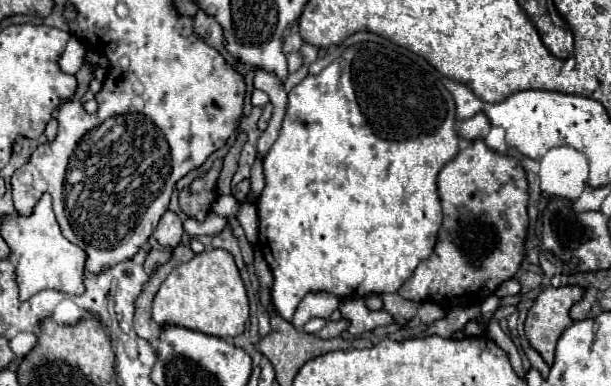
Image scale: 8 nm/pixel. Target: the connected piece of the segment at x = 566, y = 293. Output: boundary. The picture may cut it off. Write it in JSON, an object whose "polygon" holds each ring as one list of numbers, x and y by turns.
{"polygon":[[547,286,537,296,525,320,525,334,531,346,543,356,543,360,551,366,555,356,555,344,565,328,573,324,569,318,569,310,575,302,583,298,583,290,579,286]]}

